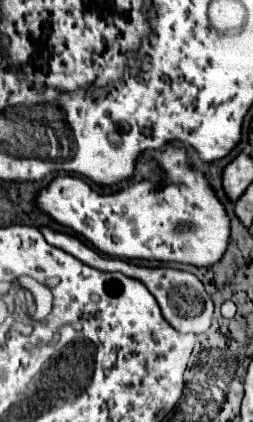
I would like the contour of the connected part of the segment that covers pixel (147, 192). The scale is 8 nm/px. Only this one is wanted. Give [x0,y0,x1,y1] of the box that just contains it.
[38,147,230,267]

